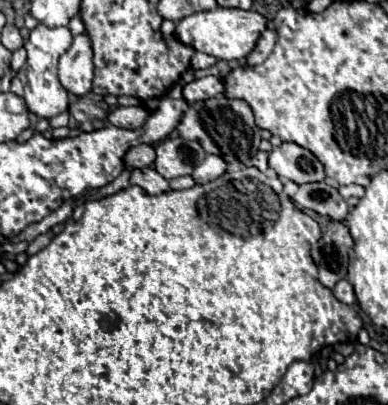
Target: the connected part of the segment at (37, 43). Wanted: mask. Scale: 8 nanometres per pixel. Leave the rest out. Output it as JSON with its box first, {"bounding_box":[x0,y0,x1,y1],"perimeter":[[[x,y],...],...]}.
{"bounding_box":[18,25,72,119],"perimeter":[[[38,25],[24,43],[28,59],[24,63],[24,69],[18,71],[18,77],[24,85],[24,101],[28,109],[38,117],[50,119],[68,109],[68,91],[58,81],[58,57],[70,47],[70,43],[72,43],[72,33],[68,27],[50,29],[44,25]]]}

